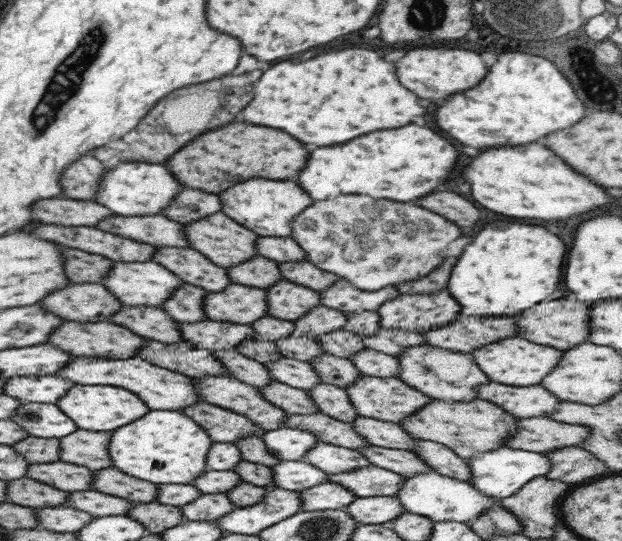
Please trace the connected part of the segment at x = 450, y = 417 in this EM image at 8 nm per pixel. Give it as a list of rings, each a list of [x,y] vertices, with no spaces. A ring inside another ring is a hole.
[[[431,398],[422,408],[403,418],[398,424],[411,437],[442,444],[460,458],[466,459],[494,448],[504,447],[505,440],[515,433],[517,418],[487,400],[475,398],[468,401],[448,401]]]

